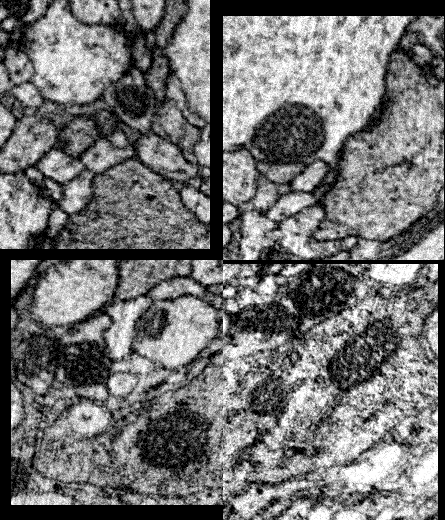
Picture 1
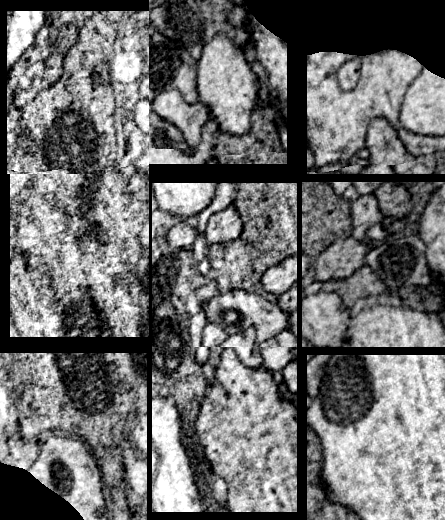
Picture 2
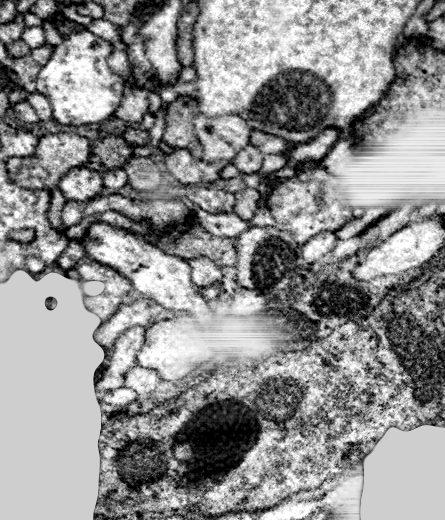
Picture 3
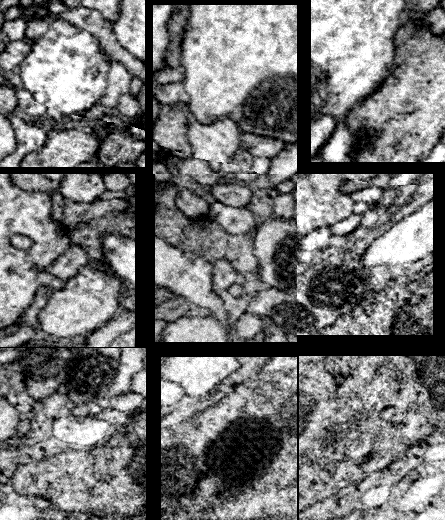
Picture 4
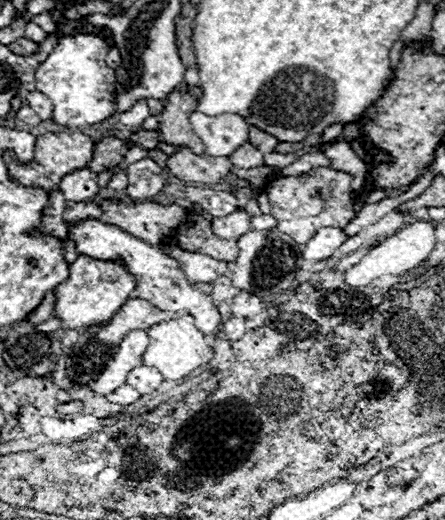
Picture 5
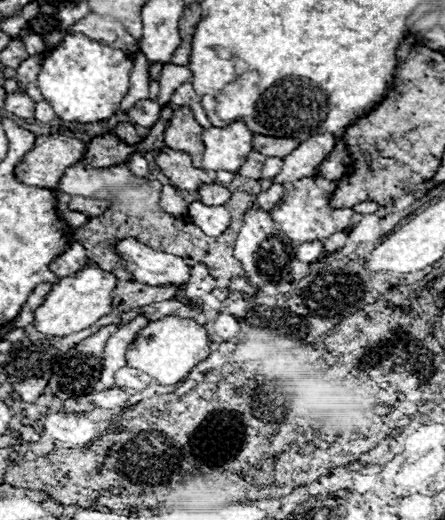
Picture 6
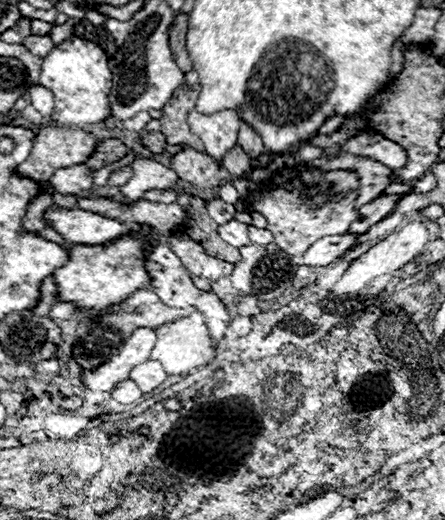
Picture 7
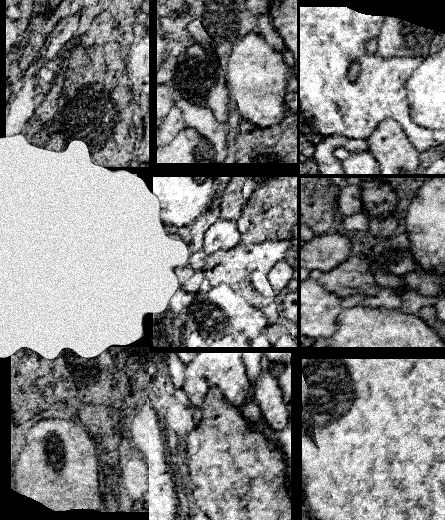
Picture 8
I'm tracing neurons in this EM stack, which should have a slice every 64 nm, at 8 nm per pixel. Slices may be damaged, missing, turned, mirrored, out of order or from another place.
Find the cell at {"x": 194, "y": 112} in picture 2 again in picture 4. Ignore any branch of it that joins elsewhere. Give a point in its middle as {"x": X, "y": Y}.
{"x": 133, "y": 356}

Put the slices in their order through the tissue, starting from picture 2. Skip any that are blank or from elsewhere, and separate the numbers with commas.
2, 1, 8, 6, 4, 3, 5, 7

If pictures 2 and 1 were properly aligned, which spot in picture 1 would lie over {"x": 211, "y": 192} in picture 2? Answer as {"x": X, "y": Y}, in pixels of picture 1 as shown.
{"x": 178, "y": 299}

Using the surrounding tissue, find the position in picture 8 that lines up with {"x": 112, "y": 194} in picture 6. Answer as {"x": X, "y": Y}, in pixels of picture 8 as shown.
{"x": 332, "y": 183}

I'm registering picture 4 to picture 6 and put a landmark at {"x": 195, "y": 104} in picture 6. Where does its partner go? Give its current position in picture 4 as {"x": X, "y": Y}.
{"x": 185, "y": 105}

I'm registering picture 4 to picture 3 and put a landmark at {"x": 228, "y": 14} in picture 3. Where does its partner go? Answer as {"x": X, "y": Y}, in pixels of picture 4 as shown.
{"x": 218, "y": 15}

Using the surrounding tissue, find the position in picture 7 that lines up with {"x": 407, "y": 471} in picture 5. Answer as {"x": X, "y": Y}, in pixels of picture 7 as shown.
{"x": 408, "y": 473}

